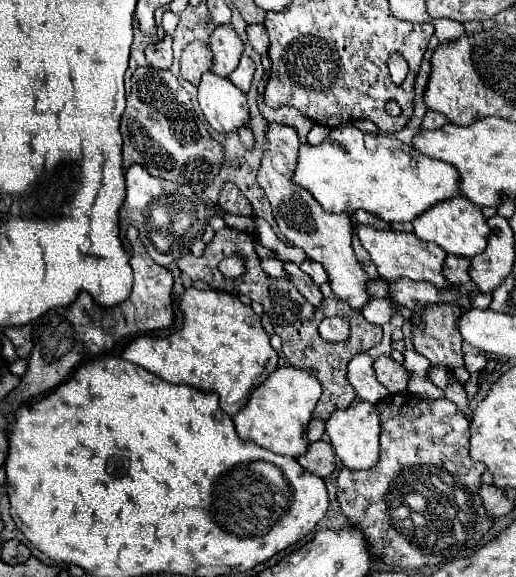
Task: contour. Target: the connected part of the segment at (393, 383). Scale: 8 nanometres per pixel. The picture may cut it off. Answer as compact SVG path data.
M380 356L380 358L374 362L374 370L376 370L378 382L384 384L390 394L406 392L408 380L410 380L412 372L408 372L400 362L392 360L390 356Z

